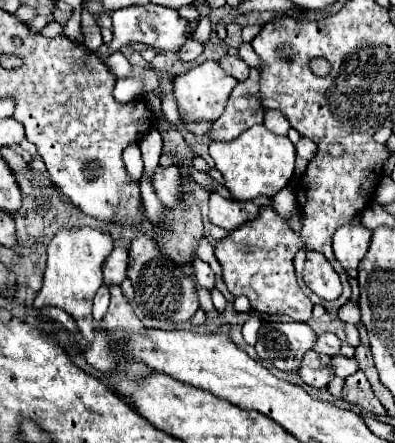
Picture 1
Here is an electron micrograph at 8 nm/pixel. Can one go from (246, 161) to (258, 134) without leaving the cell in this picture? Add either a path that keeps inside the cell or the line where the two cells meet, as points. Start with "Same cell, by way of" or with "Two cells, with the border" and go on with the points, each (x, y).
Same cell, by way of (245, 159), (249, 151)

